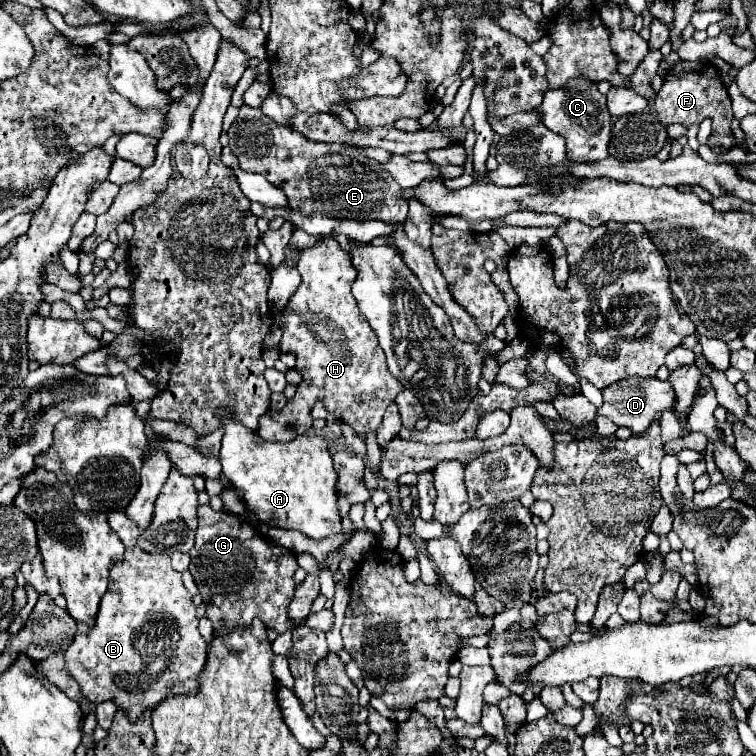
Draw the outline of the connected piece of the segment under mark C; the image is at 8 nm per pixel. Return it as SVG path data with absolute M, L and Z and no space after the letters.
M579 77L569 81L561 89L549 89L543 97L543 105L537 109L543 123L565 137L567 155L571 161L597 161L609 155L611 141L611 115L605 105L605 95L597 91L597 85Z

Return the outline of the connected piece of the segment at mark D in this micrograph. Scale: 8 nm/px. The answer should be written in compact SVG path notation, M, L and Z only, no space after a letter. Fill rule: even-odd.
M629 377L621 379L603 391L603 405L597 407L599 417L611 419L615 425L625 425L633 433L641 433L649 427L651 421L657 421L661 417L661 411L671 411L673 409L673 399L675 391L669 385L669 381L659 381L657 377Z

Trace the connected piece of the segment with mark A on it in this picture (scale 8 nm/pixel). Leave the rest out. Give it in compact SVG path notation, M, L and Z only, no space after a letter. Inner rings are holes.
M219 409L219 421L225 431L219 453L223 475L245 493L249 511L273 527L297 529L311 539L323 539L341 531L335 495L337 473L325 439L297 435L287 443L265 441L255 431L245 429L229 409Z

